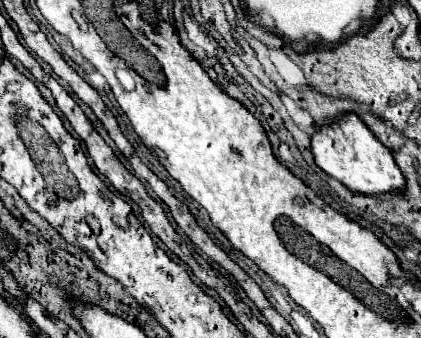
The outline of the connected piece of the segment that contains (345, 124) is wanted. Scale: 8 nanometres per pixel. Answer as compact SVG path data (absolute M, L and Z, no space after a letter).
M354 112L340 116L332 124L318 126L312 136L312 154L314 162L326 174L340 180L354 192L378 194L378 192L396 192L404 188L404 176L400 168L394 164L390 150L380 144L374 132Z

